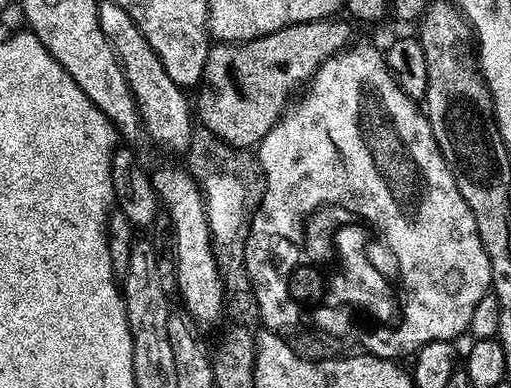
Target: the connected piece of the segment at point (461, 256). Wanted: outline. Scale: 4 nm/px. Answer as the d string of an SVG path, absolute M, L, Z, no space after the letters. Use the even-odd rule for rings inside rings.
M357 44L354 48L349 46L344 50L334 52L332 56L322 61L320 68L313 73L308 84L309 89L306 90L305 97L294 108L286 107L280 113L273 128L266 133L261 143L256 145L255 155L261 162L261 173L265 175L265 193L261 199L261 205L257 207L257 213L253 216L251 227L257 232L273 232L276 240L277 232L281 232L281 242L289 244L292 250L303 250L303 258L300 261L302 264L312 262L312 260L317 260L317 264L329 264L329 236L325 234L331 234L331 244L333 244L333 240L339 240L339 234L345 228L353 228L353 226L363 228L367 232L367 259L363 262L364 267L375 270L377 274L380 270L383 278L396 277L401 283L399 319L405 324L405 330L403 338L392 341L391 352L392 348L394 352L392 355L412 357L417 349L422 348L427 342L456 341L456 336L468 329L471 322L471 310L475 310L479 298L483 298L483 294L491 290L491 262L487 258L487 250L483 250L483 242L475 226L475 214L471 214L463 194L459 194L459 186L435 142L435 134L431 130L424 111L419 107L418 101L403 94L403 90L397 85L387 66L382 49L380 47L377 49L373 44ZM321 232L323 232L323 244L315 246L315 234L321 234Z

